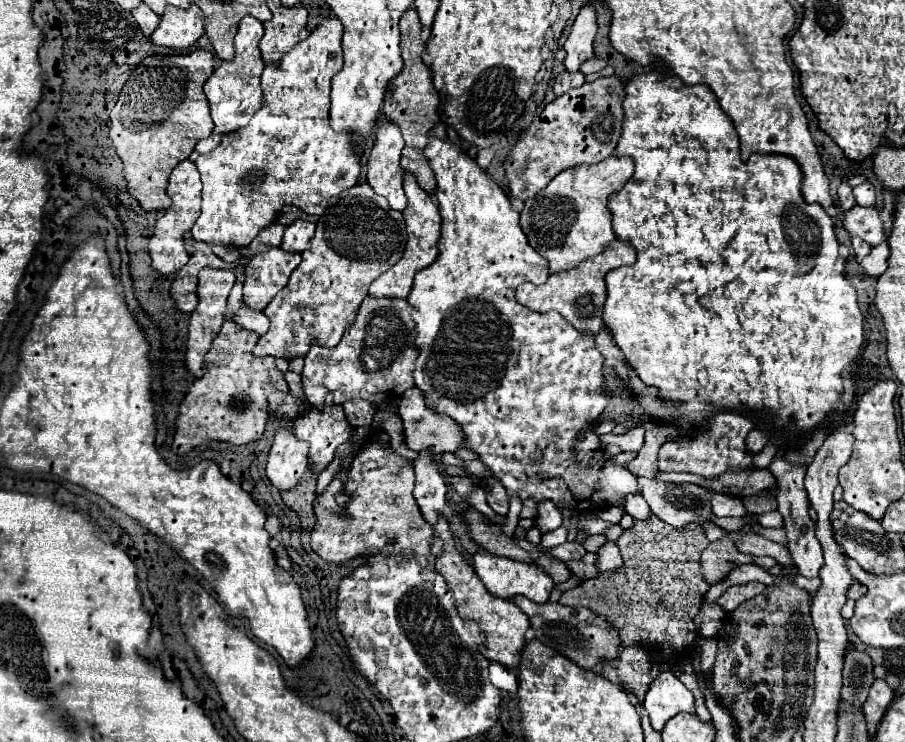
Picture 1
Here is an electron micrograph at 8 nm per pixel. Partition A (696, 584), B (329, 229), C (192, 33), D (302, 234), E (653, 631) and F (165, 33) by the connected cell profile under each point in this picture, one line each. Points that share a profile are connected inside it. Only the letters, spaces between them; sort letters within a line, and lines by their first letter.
A E
B
C F
D

